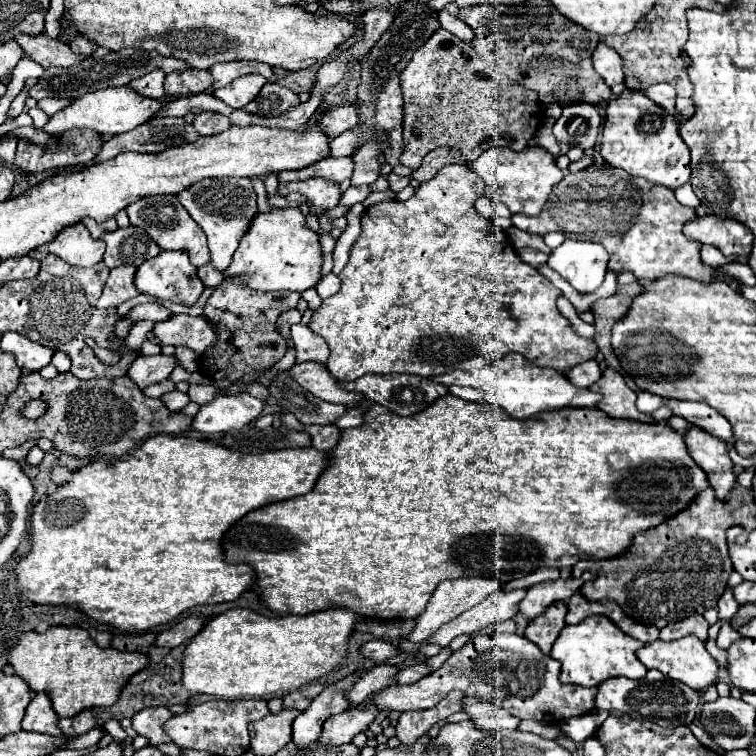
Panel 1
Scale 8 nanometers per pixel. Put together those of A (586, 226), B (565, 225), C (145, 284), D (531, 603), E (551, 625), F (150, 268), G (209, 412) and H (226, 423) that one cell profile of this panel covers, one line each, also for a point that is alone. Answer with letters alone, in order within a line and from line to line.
A B
C F
D
E
G H

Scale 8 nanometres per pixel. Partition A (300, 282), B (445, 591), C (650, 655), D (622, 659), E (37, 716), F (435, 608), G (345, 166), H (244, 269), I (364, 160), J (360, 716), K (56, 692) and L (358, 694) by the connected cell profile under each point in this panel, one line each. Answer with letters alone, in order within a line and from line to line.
A H
B F
C
D
E
G
I
J
K
L

